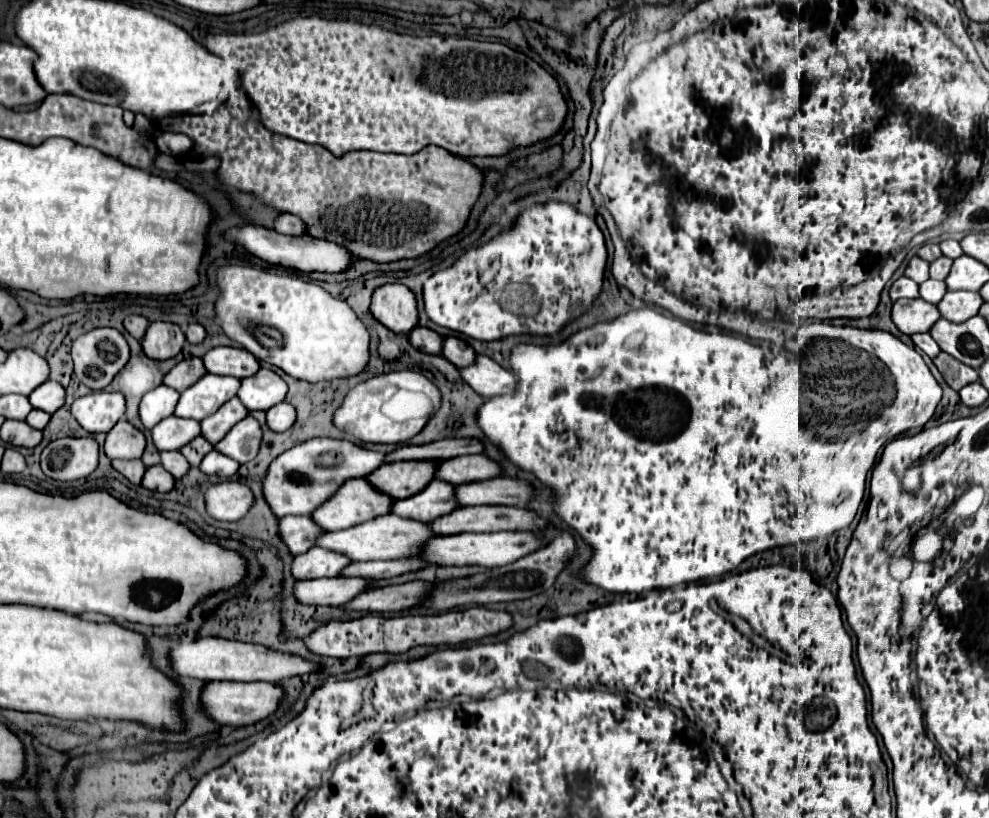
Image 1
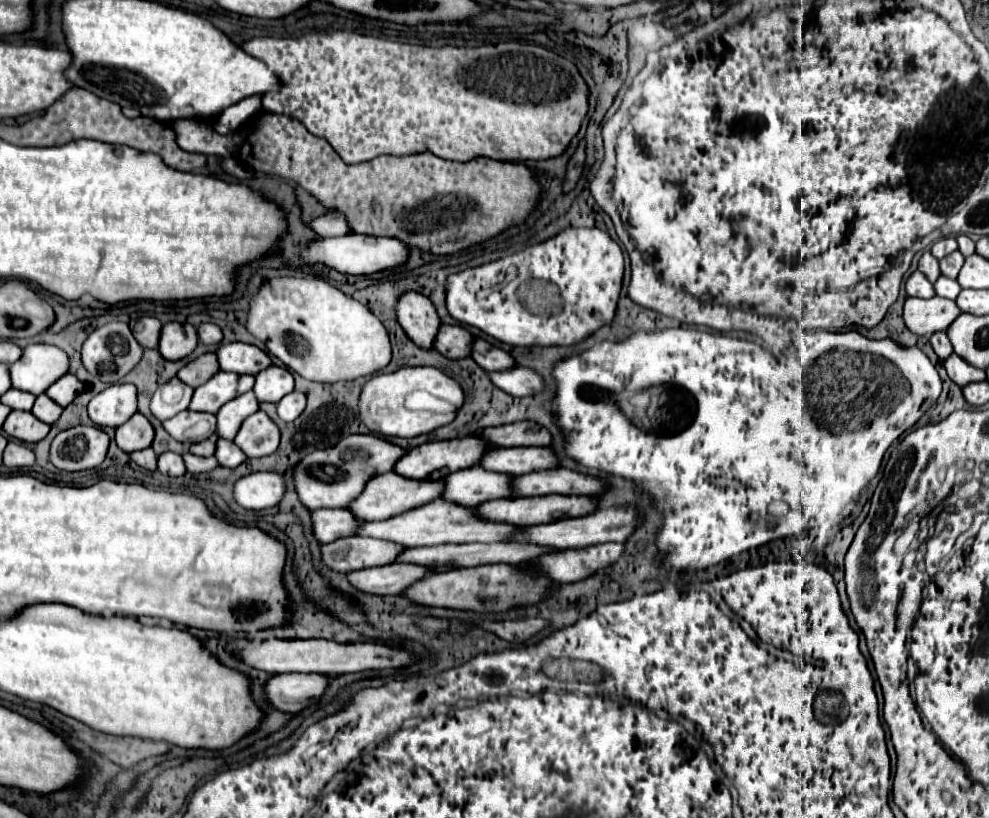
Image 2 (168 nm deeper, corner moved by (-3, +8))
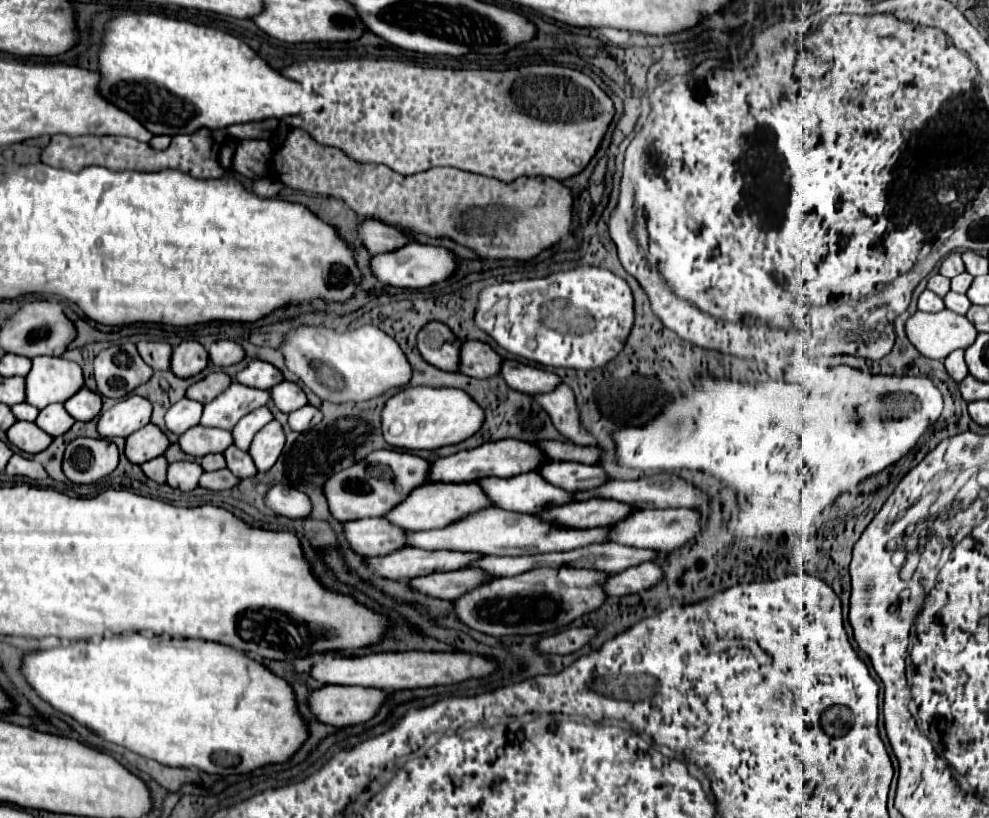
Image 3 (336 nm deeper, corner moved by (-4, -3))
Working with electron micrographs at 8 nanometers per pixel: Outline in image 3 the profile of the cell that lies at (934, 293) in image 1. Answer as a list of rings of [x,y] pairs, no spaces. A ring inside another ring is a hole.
[[[948,292],[944,296],[944,302],[946,302],[946,308],[956,312],[956,314],[966,314],[968,308],[972,306],[970,300],[964,296],[964,294],[956,294],[956,292]]]

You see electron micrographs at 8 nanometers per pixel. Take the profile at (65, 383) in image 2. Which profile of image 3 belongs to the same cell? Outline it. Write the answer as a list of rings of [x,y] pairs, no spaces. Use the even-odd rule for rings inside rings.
[[[82,388],[78,394],[74,394],[68,402],[64,402],[64,408],[68,410],[68,414],[74,418],[74,420],[80,420],[80,422],[90,422],[92,418],[96,418],[102,410],[102,396],[88,390],[88,388]]]

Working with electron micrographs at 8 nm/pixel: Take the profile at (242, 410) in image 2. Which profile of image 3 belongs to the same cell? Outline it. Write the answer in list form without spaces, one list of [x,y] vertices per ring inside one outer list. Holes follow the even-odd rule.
[[[262,406],[260,410],[254,410],[252,414],[244,416],[244,418],[236,424],[236,428],[232,430],[234,444],[236,444],[240,450],[248,450],[252,438],[256,436],[256,432],[262,430],[262,428],[264,428],[268,422],[272,422],[272,420],[274,420],[274,416],[272,416],[272,412],[270,412],[266,406]]]

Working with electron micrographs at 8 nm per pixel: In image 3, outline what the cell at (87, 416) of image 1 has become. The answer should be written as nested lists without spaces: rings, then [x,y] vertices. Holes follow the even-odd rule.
[[[132,394],[100,414],[98,432],[104,438],[114,438],[114,436],[128,438],[142,426],[150,424],[150,416],[152,416],[152,404],[146,398]]]

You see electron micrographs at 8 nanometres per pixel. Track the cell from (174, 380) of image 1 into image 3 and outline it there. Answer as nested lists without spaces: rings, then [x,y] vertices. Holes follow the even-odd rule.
[[[212,372],[212,374],[208,374],[204,380],[192,384],[192,386],[188,388],[186,398],[196,400],[196,402],[200,402],[200,404],[208,404],[208,402],[212,402],[220,392],[224,392],[224,390],[228,388],[228,384],[232,384],[232,378],[230,378],[228,374],[224,374],[224,372]]]

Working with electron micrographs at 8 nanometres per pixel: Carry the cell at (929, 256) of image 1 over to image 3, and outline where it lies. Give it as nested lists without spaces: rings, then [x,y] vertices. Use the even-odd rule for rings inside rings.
[[[958,252],[948,254],[948,256],[944,258],[944,262],[942,262],[942,266],[940,266],[940,270],[938,270],[938,272],[940,272],[942,276],[946,276],[946,278],[954,278],[954,276],[962,274],[962,272],[964,272],[962,256],[960,256]]]

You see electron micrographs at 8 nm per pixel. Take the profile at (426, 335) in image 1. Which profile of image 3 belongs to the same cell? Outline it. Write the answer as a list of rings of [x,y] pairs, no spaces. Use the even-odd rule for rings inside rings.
[[[464,342],[460,372],[472,378],[492,378],[500,374],[502,358],[484,342]]]

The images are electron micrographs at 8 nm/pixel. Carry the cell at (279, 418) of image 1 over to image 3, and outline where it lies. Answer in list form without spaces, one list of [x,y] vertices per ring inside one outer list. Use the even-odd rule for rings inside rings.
[[[310,404],[296,410],[296,412],[292,412],[290,420],[288,420],[290,428],[296,430],[296,432],[306,432],[306,430],[314,428],[320,422],[322,422],[322,412],[316,406],[310,406]]]

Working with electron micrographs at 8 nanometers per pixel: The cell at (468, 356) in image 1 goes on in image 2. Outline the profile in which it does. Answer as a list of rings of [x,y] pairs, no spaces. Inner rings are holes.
[[[473,339],[471,357],[485,371],[503,371],[503,367],[509,367],[509,365],[513,367],[515,365],[513,357],[507,351],[503,351],[499,347],[493,347],[491,343],[487,343],[483,339]]]

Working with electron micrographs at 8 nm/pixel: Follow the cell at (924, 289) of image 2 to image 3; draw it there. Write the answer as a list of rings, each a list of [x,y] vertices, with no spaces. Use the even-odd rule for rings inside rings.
[[[924,290],[922,292],[922,296],[920,296],[920,300],[918,300],[918,310],[922,310],[922,312],[940,312],[940,310],[944,310],[946,306],[944,306],[944,300],[940,298],[940,296],[936,296],[934,292],[930,292],[930,290]]]

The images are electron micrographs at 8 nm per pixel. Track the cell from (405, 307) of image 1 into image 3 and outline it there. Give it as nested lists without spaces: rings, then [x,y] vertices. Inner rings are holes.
[[[430,322],[418,334],[418,350],[426,362],[446,372],[460,372],[462,340],[440,322]]]

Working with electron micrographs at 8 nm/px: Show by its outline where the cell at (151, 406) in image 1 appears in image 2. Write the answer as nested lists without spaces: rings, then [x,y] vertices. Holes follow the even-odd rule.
[[[173,377],[171,381],[163,383],[157,387],[157,391],[151,397],[151,413],[163,421],[169,419],[173,415],[177,415],[179,411],[185,411],[189,401],[191,401],[191,387],[185,385],[183,381],[179,381],[177,377]]]

